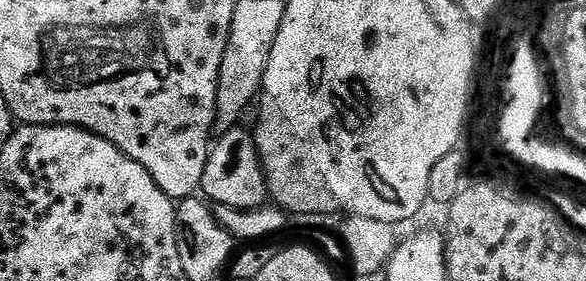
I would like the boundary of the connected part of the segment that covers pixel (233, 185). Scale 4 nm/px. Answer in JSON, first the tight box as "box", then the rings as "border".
{"box":[200,129,269,209],"border":[[[233,129],[221,138],[216,138],[210,148],[207,167],[203,171],[200,192],[214,206],[226,205],[232,209],[259,209],[266,204],[269,186],[265,183],[265,173],[257,159],[257,149],[251,140],[251,133],[246,129]]]}

